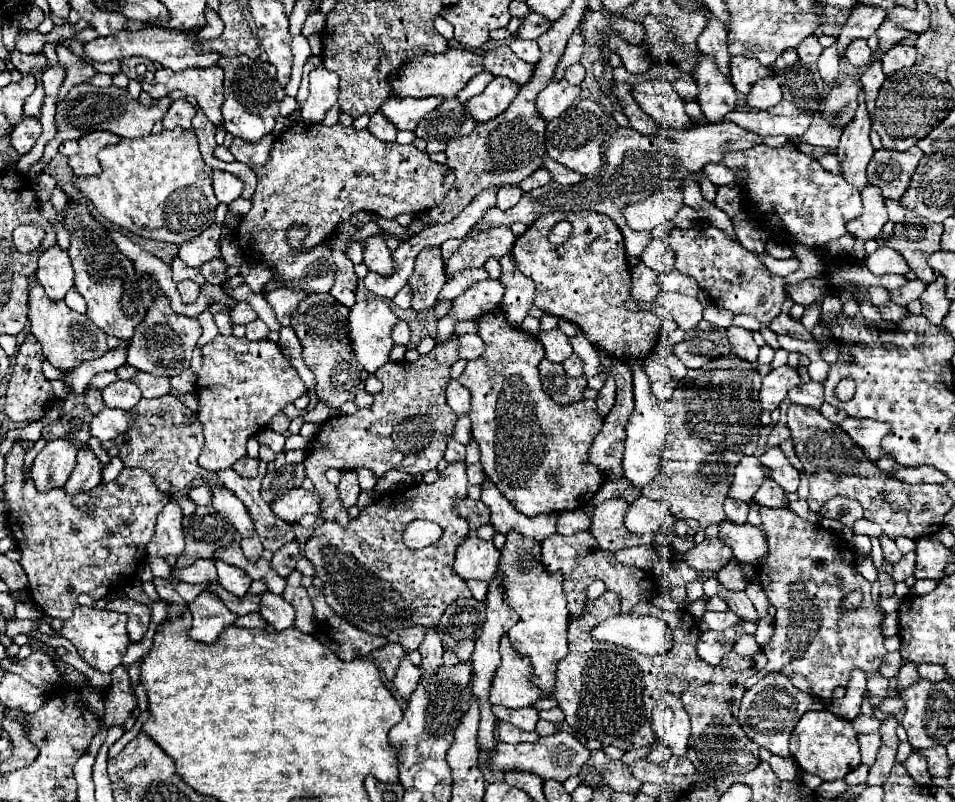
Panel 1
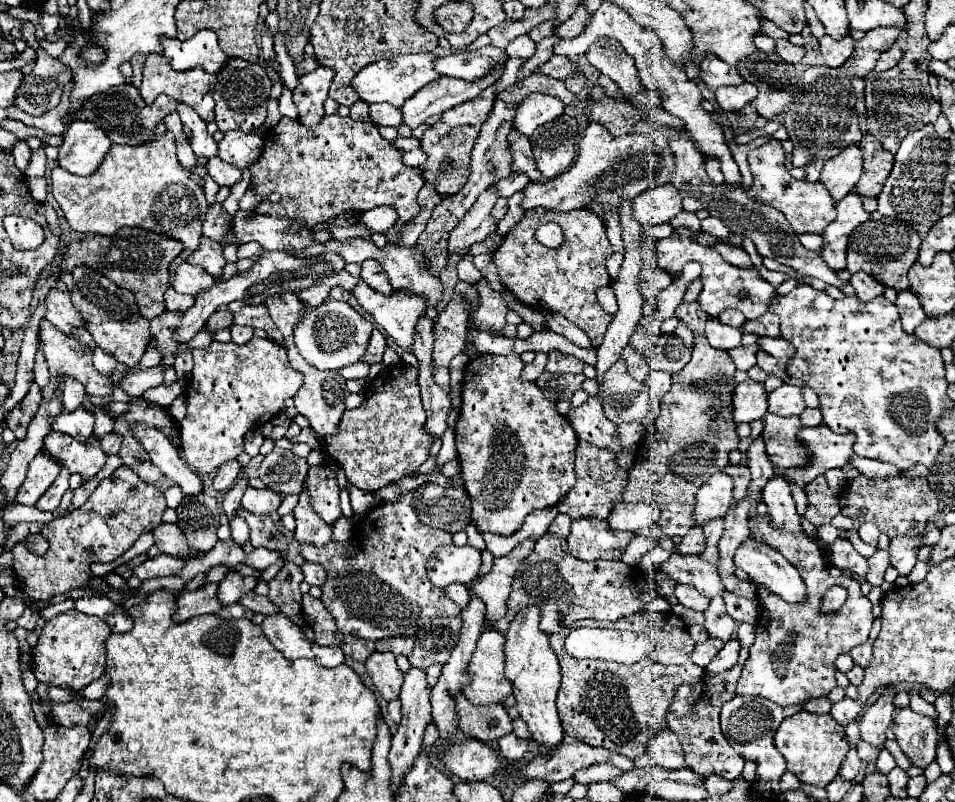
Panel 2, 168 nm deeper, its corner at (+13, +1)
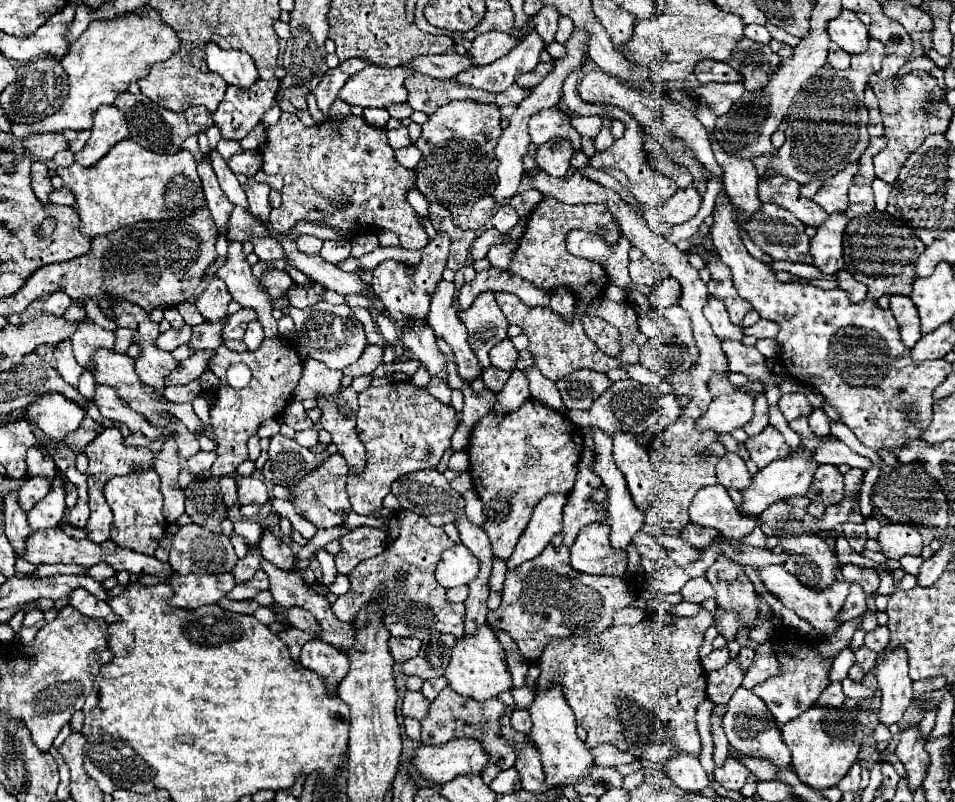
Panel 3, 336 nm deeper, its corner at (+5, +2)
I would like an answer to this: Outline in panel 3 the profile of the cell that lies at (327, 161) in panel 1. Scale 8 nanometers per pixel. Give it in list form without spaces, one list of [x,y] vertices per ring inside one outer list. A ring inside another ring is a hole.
[[[282,113],[280,121],[268,127],[268,139],[260,145],[262,153],[262,171],[268,175],[280,175],[284,179],[282,187],[282,205],[272,209],[270,225],[284,233],[296,221],[322,221],[334,229],[346,229],[348,233],[364,233],[372,227],[394,231],[404,249],[424,249],[428,243],[428,235],[422,227],[418,213],[408,203],[408,189],[414,189],[416,173],[412,169],[402,167],[396,157],[394,149],[386,141],[386,129],[368,125],[362,117],[348,115],[348,119],[334,121],[328,119],[326,123],[306,127],[296,115]]]

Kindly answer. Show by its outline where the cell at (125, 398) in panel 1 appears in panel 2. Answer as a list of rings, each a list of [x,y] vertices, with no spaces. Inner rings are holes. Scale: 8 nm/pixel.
[[[164,364],[146,370],[136,370],[120,382],[120,388],[126,390],[130,396],[142,396],[146,390],[164,384],[164,372],[166,372]]]

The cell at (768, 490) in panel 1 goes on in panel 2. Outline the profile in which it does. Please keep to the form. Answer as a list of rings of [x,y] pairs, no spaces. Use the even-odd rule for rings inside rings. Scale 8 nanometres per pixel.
[[[728,464],[722,472],[734,478],[734,500],[740,502],[746,496],[746,490],[748,490],[748,484],[750,484],[748,468],[742,466],[742,464]]]

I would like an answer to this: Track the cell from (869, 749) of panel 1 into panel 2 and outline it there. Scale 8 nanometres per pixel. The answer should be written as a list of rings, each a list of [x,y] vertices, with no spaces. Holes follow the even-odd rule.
[[[852,746],[850,752],[848,752],[848,756],[846,756],[846,760],[842,762],[840,776],[842,776],[844,780],[854,780],[854,778],[858,776],[858,772],[860,772],[860,758],[858,758],[856,748]]]

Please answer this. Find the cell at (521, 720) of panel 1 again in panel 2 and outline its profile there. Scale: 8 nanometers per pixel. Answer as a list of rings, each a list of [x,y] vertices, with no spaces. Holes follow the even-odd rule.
[[[456,694],[456,714],[458,714],[458,730],[462,730],[468,738],[476,738],[484,744],[492,744],[498,738],[512,732],[512,718],[508,716],[502,704],[494,706],[474,706],[466,700],[464,694]]]

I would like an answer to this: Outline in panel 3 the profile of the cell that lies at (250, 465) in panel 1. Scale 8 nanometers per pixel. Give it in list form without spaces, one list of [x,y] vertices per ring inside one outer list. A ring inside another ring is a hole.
[[[228,475],[228,477],[220,479],[220,491],[222,491],[222,497],[224,497],[226,505],[236,503],[236,479],[234,477]]]

